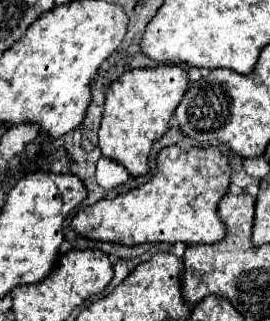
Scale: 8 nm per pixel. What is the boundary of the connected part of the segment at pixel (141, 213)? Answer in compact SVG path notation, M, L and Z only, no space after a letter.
M167 146L157 154L155 172L149 182L79 210L71 220L71 228L83 238L123 246L143 242L213 244L225 236L225 224L217 214L217 204L227 194L229 176L229 162L217 148L183 150L181 146Z

